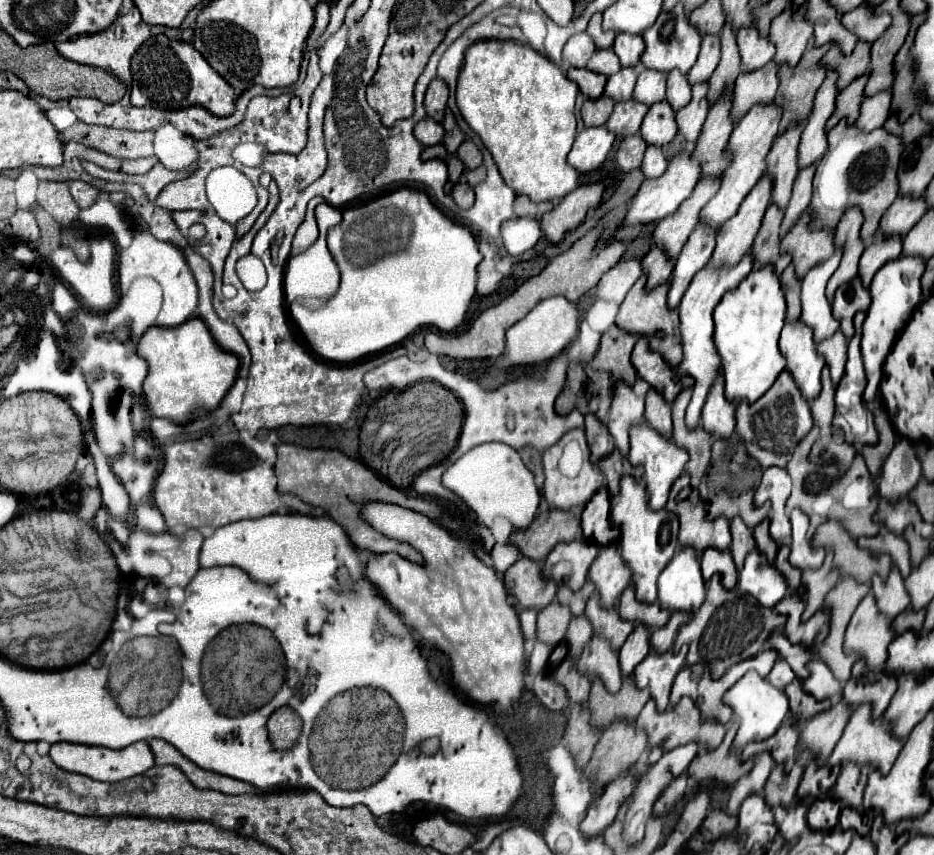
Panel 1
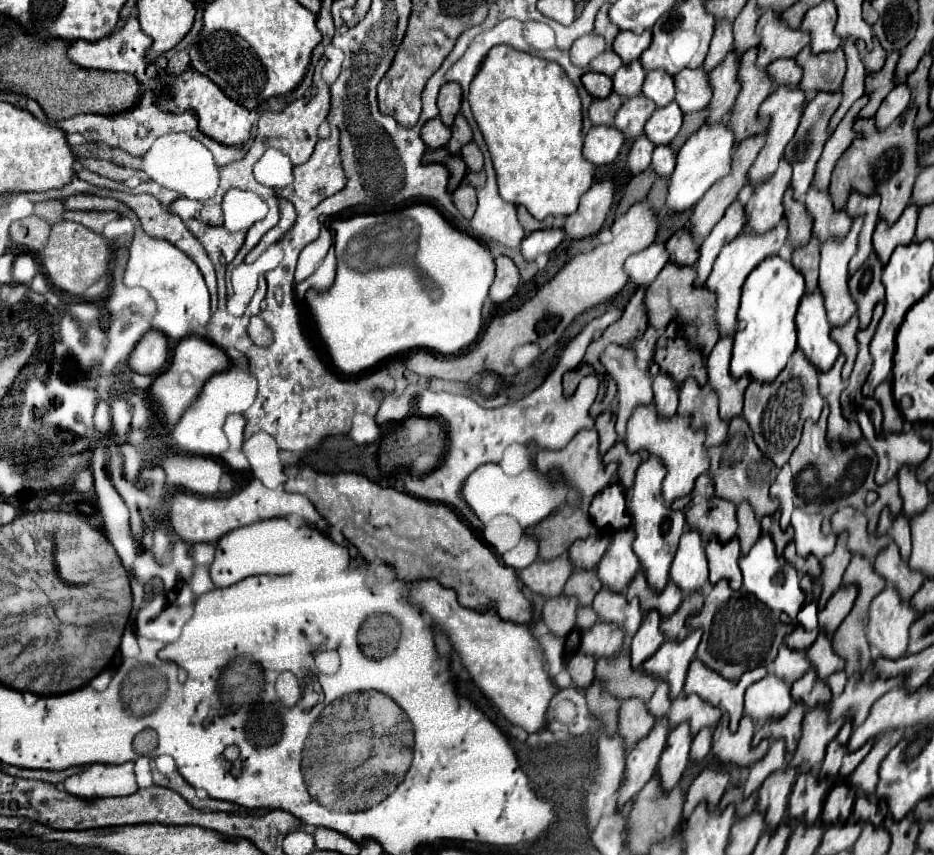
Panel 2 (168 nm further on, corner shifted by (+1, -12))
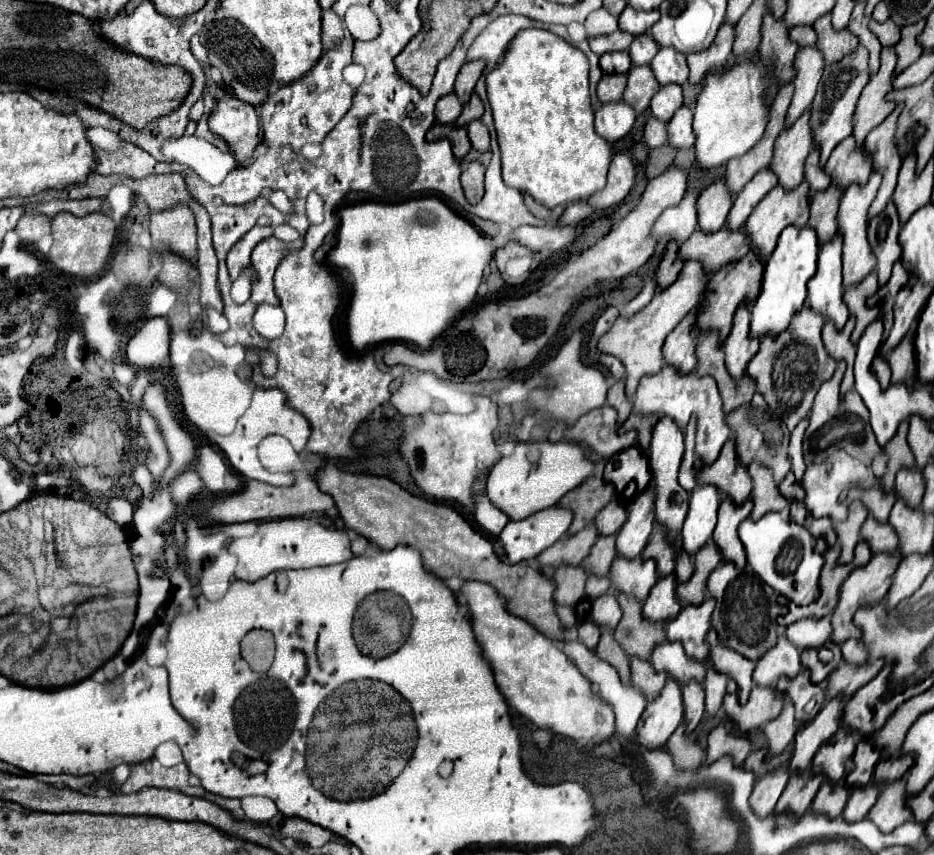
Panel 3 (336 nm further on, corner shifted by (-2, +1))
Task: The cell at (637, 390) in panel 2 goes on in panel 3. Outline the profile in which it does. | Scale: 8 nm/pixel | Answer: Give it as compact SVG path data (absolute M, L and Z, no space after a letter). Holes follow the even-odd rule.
M689 260L683 266L679 278L669 288L661 290L635 316L631 316L631 318L617 316L617 320L611 324L611 328L599 338L597 350L603 352L603 354L613 354L627 368L625 392L627 392L629 398L635 396L635 388L645 374L655 374L665 366L665 360L663 360L663 354L661 354L663 342L665 342L667 334L681 322L681 318L685 314L689 314L701 302L701 298L705 296L705 292L709 288L709 276L711 276L711 272L707 268L703 268L703 264L699 264L695 260Z

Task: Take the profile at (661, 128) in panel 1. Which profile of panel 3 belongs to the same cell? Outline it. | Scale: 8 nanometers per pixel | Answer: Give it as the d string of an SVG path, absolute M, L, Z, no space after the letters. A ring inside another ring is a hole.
M667 84L661 86L661 90L651 100L651 112L655 118L669 122L675 110L683 104L683 92L679 84Z

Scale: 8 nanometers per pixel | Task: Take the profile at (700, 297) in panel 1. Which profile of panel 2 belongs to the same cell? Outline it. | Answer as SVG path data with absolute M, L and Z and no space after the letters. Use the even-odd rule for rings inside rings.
M780 221L772 231L764 233L764 235L738 235L728 245L724 245L720 255L716 257L712 273L708 275L708 279L702 287L708 289L710 293L714 293L714 297L716 297L714 299L714 321L716 321L716 329L718 329L720 337L728 337L736 325L740 289L742 289L748 273L752 273L752 269L756 269L756 265L760 265L760 261L764 261L764 257L778 255L778 251L782 249L782 245L786 241L786 233L788 233L786 221Z

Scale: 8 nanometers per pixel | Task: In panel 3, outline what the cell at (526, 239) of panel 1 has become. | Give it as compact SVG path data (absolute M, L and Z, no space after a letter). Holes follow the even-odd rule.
M575 202L575 204L567 206L567 210L563 212L559 224L577 224L577 222L585 220L591 212L593 212L593 208L587 202Z

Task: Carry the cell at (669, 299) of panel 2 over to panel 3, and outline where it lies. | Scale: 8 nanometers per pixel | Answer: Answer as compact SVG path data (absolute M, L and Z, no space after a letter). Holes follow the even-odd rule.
M697 228L683 244L679 256L685 260L699 260L711 272L719 270L733 258L743 258L749 252L747 240L743 240L743 228L739 232L727 232L719 228L717 232L703 232Z

